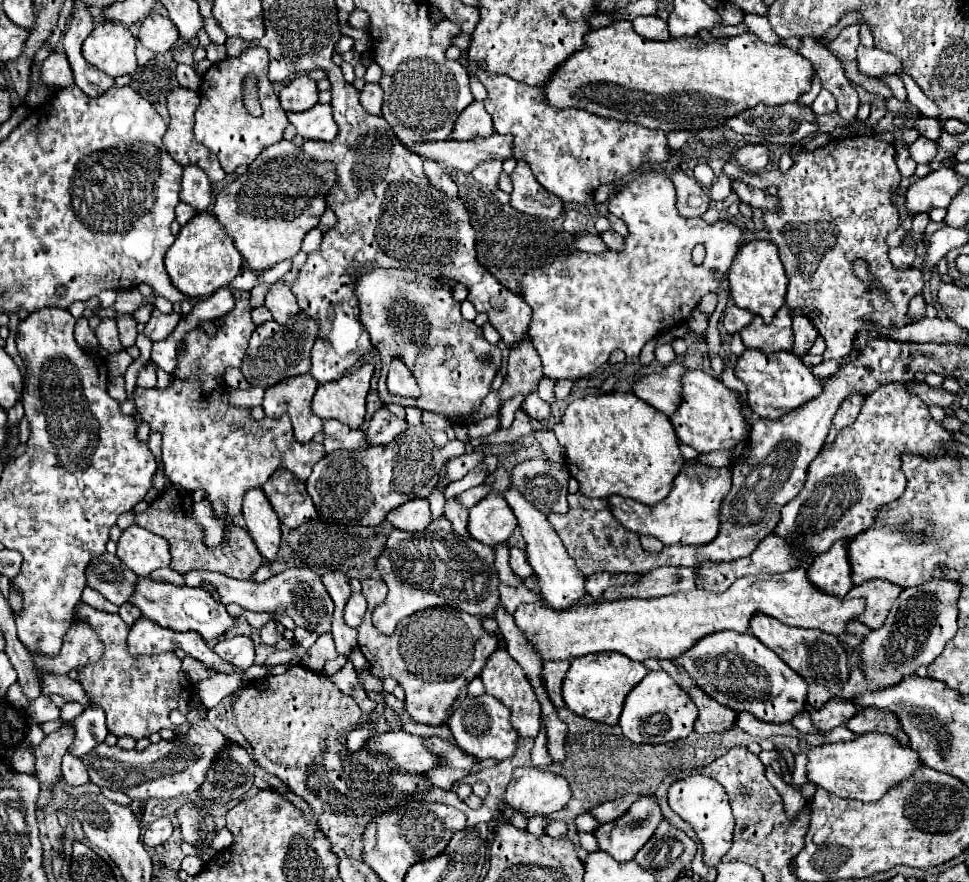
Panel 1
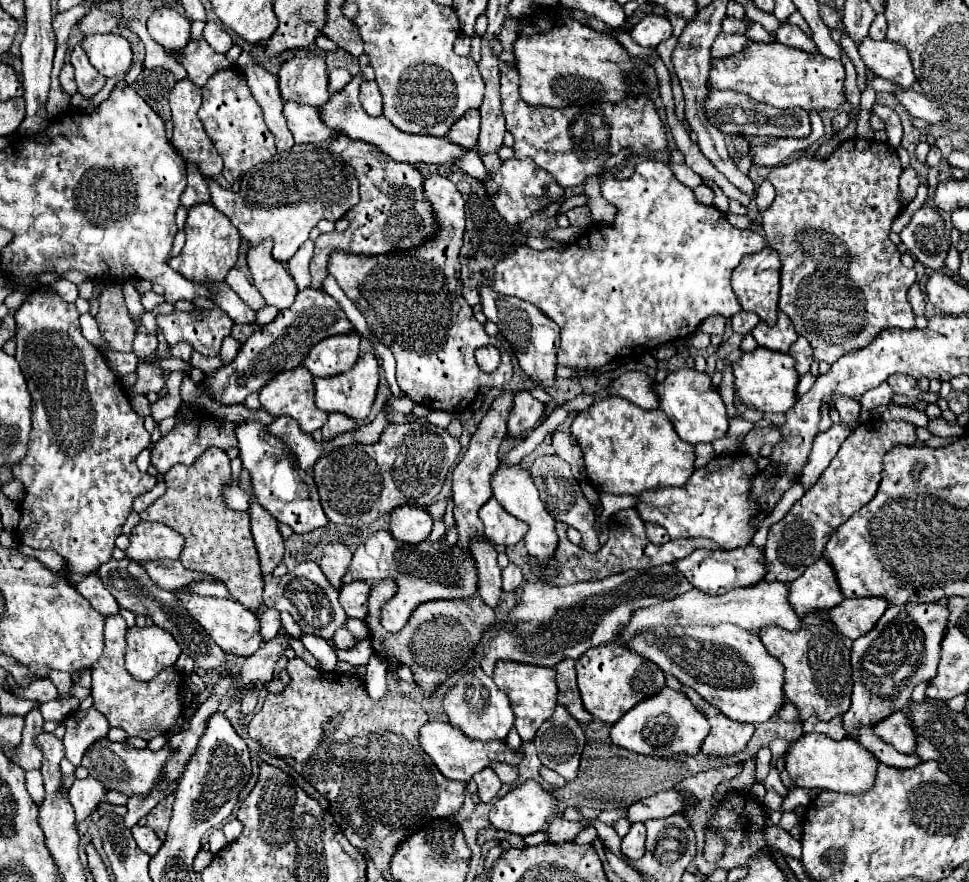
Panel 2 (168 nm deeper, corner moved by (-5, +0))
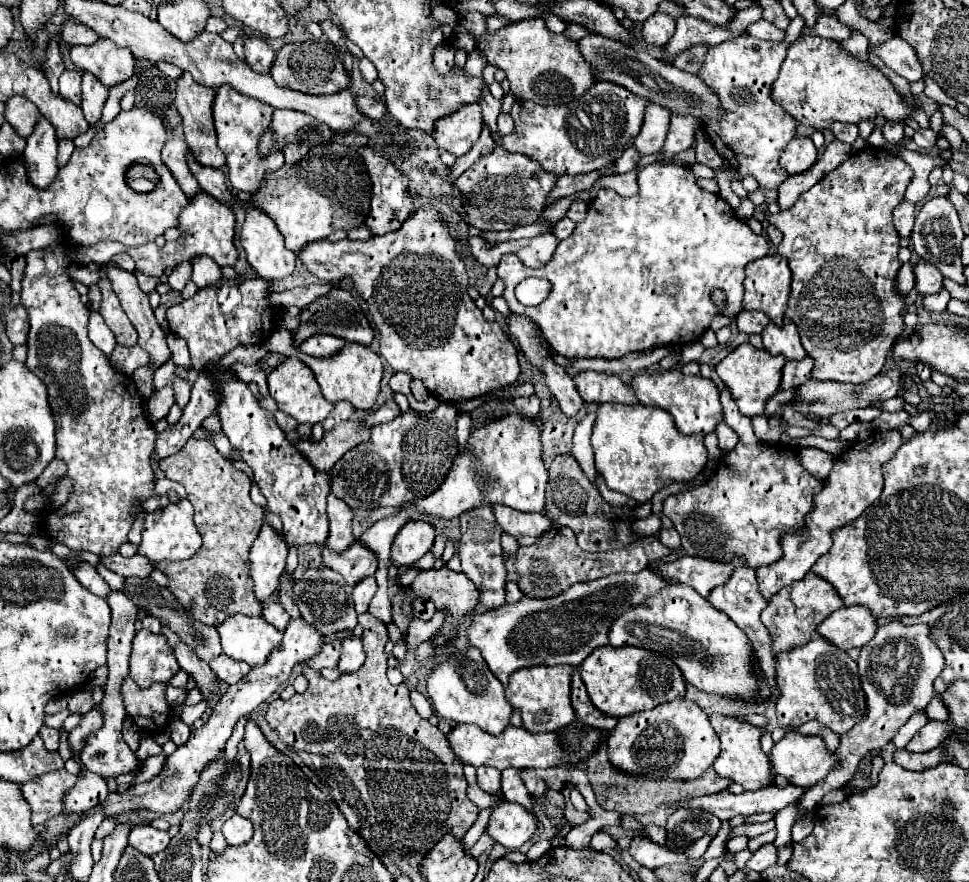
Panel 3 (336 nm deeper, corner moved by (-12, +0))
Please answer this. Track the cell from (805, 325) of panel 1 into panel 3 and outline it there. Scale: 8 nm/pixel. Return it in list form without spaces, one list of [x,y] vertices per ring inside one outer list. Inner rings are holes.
[[[804,358],[800,362],[784,364],[780,390],[790,390],[790,388],[802,386],[806,380],[810,380],[810,368],[812,368],[812,360],[810,358]]]

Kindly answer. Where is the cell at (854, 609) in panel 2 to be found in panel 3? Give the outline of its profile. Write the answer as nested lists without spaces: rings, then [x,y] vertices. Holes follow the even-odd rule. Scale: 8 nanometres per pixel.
[[[840,608],[830,614],[816,632],[836,648],[848,652],[850,648],[862,648],[876,634],[876,620],[866,608]]]

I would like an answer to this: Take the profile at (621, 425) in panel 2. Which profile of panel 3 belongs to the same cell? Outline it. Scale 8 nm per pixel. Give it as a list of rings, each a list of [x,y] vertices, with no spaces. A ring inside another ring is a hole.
[[[602,404],[592,432],[592,446],[596,470],[604,476],[606,484],[638,504],[648,502],[660,488],[672,482],[694,480],[708,462],[704,436],[680,434],[666,410],[644,404]]]

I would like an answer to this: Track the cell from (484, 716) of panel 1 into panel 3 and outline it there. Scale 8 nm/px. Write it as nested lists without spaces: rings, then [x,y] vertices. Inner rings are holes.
[[[474,646],[462,648],[438,662],[426,676],[426,690],[440,718],[456,724],[476,724],[490,734],[500,734],[510,724],[512,706],[504,696],[504,686],[498,684],[498,678],[494,678],[490,668],[486,668],[482,654]]]

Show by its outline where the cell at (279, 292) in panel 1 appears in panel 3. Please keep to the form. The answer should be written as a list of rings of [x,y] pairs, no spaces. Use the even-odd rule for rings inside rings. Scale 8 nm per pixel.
[[[254,206],[246,208],[246,222],[244,222],[242,232],[240,232],[240,242],[242,242],[242,246],[244,246],[248,264],[250,264],[260,276],[264,276],[266,280],[278,282],[278,280],[284,280],[286,276],[292,274],[294,262],[296,262],[296,254],[290,252],[290,250],[284,246],[284,236],[282,236],[280,230],[276,228],[276,224],[270,220],[270,216],[268,216],[266,212],[262,212],[260,208],[254,208]]]

